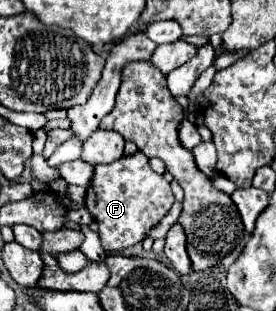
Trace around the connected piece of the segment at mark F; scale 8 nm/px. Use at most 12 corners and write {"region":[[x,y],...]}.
{"region":[[140,152],[96,166],[86,208],[102,248],[142,242],[172,204]]}

